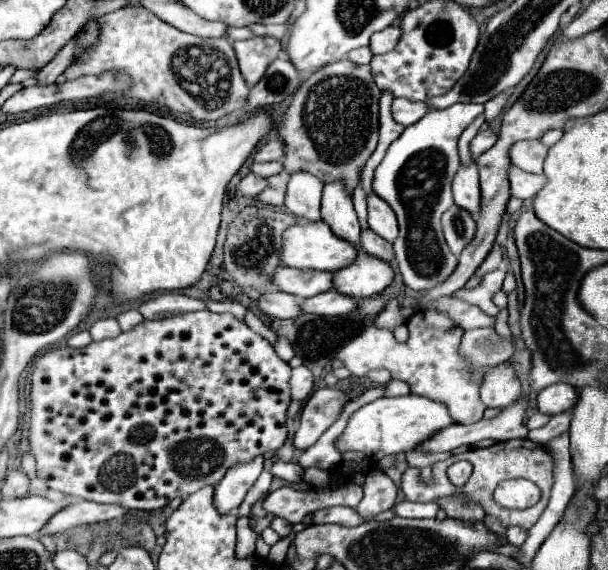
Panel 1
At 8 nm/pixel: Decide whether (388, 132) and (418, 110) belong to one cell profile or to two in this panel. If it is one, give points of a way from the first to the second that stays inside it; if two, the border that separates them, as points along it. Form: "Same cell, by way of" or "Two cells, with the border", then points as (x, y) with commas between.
Two cells, with the border (393, 98), (393, 103), (391, 106), (392, 117), (396, 120), (396, 123), (403, 125), (405, 128)

